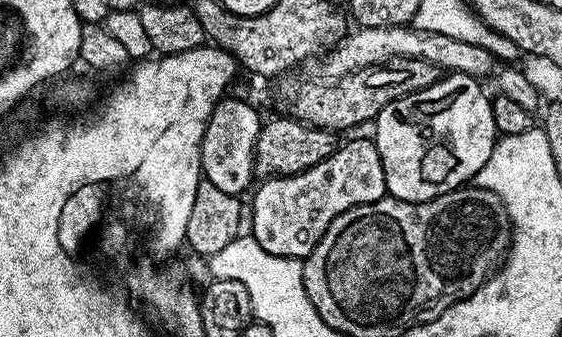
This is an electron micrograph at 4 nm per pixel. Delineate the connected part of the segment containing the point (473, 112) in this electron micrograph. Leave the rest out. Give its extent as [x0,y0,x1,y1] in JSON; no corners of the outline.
[373,73,497,203]

